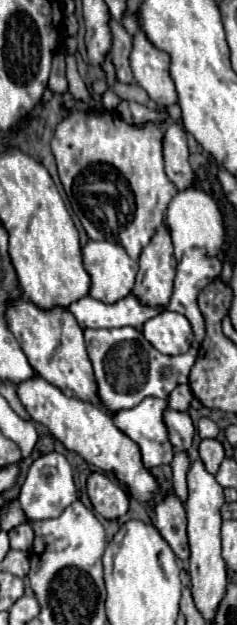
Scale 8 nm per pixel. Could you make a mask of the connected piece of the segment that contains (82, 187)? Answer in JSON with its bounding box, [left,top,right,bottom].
[52,112,178,260]

